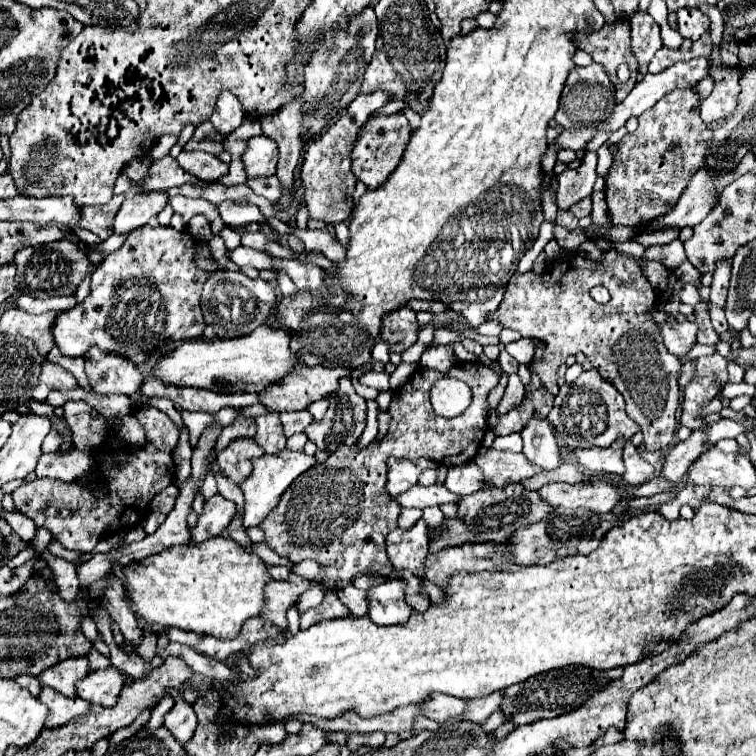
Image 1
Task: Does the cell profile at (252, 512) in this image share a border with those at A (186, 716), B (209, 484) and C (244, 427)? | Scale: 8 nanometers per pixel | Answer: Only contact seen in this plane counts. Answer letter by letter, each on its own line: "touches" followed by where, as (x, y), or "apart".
A: apart
B: apart
C: apart

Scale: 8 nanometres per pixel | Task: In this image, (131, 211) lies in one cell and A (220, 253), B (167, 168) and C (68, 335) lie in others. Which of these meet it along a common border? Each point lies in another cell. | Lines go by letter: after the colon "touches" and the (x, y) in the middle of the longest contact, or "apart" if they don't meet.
A: apart
B: touches (153, 191)
C: touches (141, 226)

